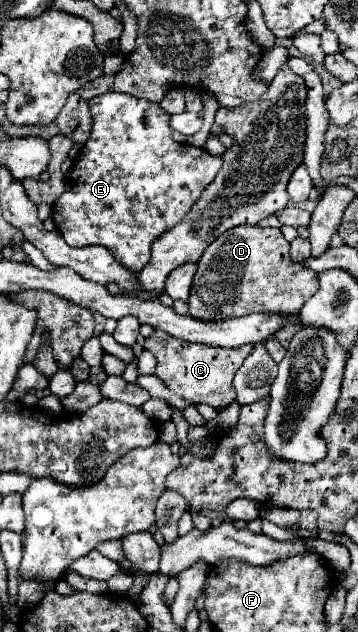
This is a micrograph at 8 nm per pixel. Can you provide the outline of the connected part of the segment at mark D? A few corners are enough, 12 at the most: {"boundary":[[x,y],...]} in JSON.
{"boundary":[[231,228],[197,262],[189,314],[291,312],[319,288],[279,228]]}

